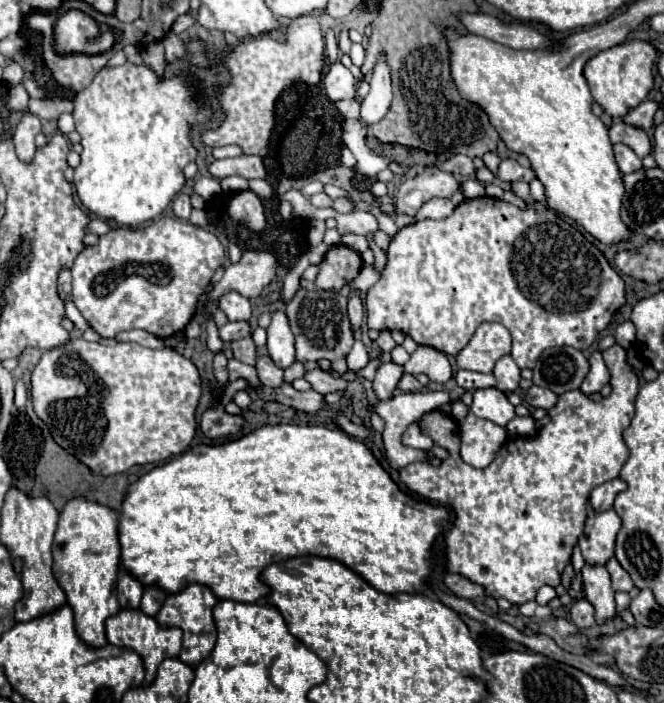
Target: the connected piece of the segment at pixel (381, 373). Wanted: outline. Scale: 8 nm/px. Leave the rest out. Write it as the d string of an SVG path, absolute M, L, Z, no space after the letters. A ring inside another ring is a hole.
M385 362L379 366L377 376L373 380L373 388L375 388L375 394L379 396L379 400L387 400L393 396L403 372L405 372L403 366L399 366L395 362Z

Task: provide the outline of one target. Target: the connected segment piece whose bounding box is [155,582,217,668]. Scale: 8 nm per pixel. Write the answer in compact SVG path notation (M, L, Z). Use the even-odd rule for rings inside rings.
M193 582L193 584L187 584L183 590L169 594L165 604L161 606L161 610L155 616L155 620L161 626L179 626L183 630L183 648L181 648L179 658L193 668L209 656L217 640L217 628L215 628L213 614L211 614L215 604L217 604L217 596L207 586Z

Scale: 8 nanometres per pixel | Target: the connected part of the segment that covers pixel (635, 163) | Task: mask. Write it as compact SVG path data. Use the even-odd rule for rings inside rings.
M615 144L615 160L619 164L619 170L623 174L629 174L629 172L635 172L635 170L641 170L641 158L625 144Z

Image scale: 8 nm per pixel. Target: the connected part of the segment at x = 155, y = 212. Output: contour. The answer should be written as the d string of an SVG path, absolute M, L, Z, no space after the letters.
M125 62L123 66L115 66L115 68L109 68L109 66L101 68L101 72L97 72L97 76L93 78L93 82L91 82L87 88L83 88L81 92L77 92L75 98L73 98L73 106L75 106L75 108L73 108L73 118L75 118L77 132L81 134L81 146L83 146L81 162L79 162L79 166L75 168L73 184L75 184L75 190L77 190L77 194L79 194L81 202L83 202L83 206L85 206L89 212L93 212L93 214L97 214L97 216L101 216L101 218L111 218L111 220L117 220L121 226L131 226L131 228L137 226L137 224L143 224L143 222L147 222L147 220L153 220L155 216L159 216L159 214L173 202L173 198L183 190L183 186L185 186L183 168L197 158L197 148L193 146L191 136L189 136L189 134L191 134L191 128L193 128L193 126L203 126L203 124L207 124L207 122L213 118L213 108L211 108L207 96L201 96L201 94L203 94L203 86L201 86L199 78L193 76L191 72L187 72L187 74L175 74L175 76L171 76L171 78L165 78L165 76L157 76L157 74L155 74L149 66L145 66L145 64L135 66L135 64L131 64L131 62Z

